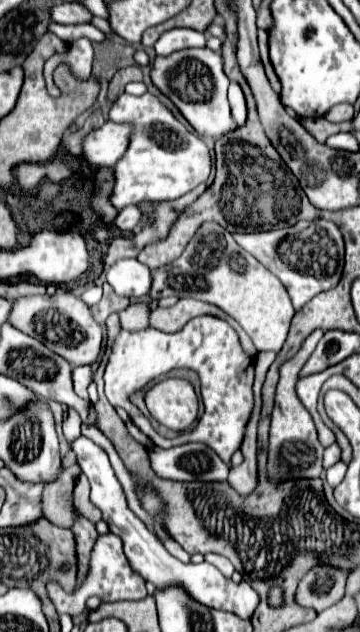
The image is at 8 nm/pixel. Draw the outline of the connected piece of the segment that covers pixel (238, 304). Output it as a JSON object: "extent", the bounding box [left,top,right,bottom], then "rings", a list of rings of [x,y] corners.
{"extent":[149,223,295,405],"rings":[[[205,223],[201,225],[199,233],[195,233],[195,237],[191,239],[191,243],[187,245],[187,249],[179,259],[175,259],[167,267],[153,269],[153,287],[149,297],[153,297],[155,301],[159,299],[159,307],[171,307],[177,303],[177,297],[169,295],[193,297],[225,309],[225,313],[229,313],[245,329],[257,351],[267,351],[267,353],[257,353],[255,357],[253,393],[257,405],[257,399],[261,401],[261,387],[265,381],[265,373],[277,357],[277,353],[273,351],[279,352],[283,343],[287,341],[291,319],[295,315],[289,293],[281,285],[281,281],[275,275],[271,275],[271,271],[265,265],[261,265],[255,257],[239,249],[229,231],[225,231],[217,223]]]}

